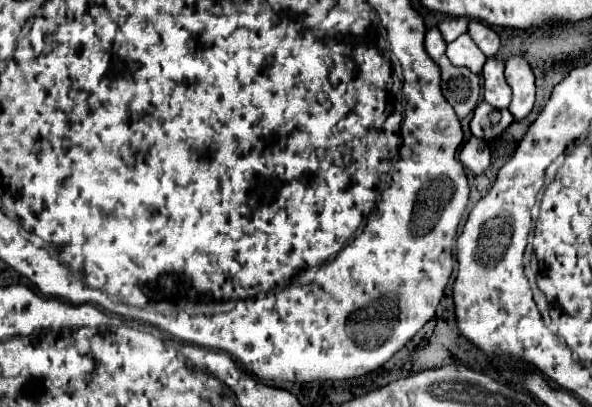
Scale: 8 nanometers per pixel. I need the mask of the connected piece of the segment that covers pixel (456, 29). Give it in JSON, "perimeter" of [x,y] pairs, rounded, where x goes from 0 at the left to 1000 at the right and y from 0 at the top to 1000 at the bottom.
{"perimeter":[[[775,42],[775,47],[752,47],[752,52],[745,52],[738,66],[742,66],[748,96],[752,96],[755,106],[762,106],[762,101],[769,101],[775,86],[785,81],[789,57],[792,57],[789,47]]]}

